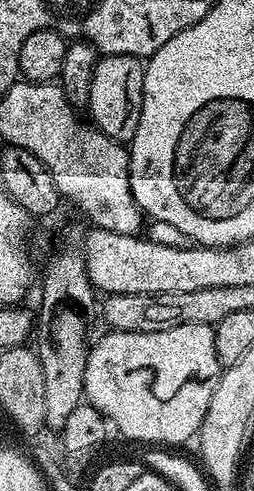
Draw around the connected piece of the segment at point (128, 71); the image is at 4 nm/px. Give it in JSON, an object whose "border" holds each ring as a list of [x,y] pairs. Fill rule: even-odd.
{"border":[[[103,55],[95,64],[86,106],[86,110],[91,111],[90,122],[98,127],[101,133],[105,133],[105,137],[116,139],[124,145],[130,144],[137,133],[137,121],[141,121],[144,70],[144,60],[132,55]]]}

